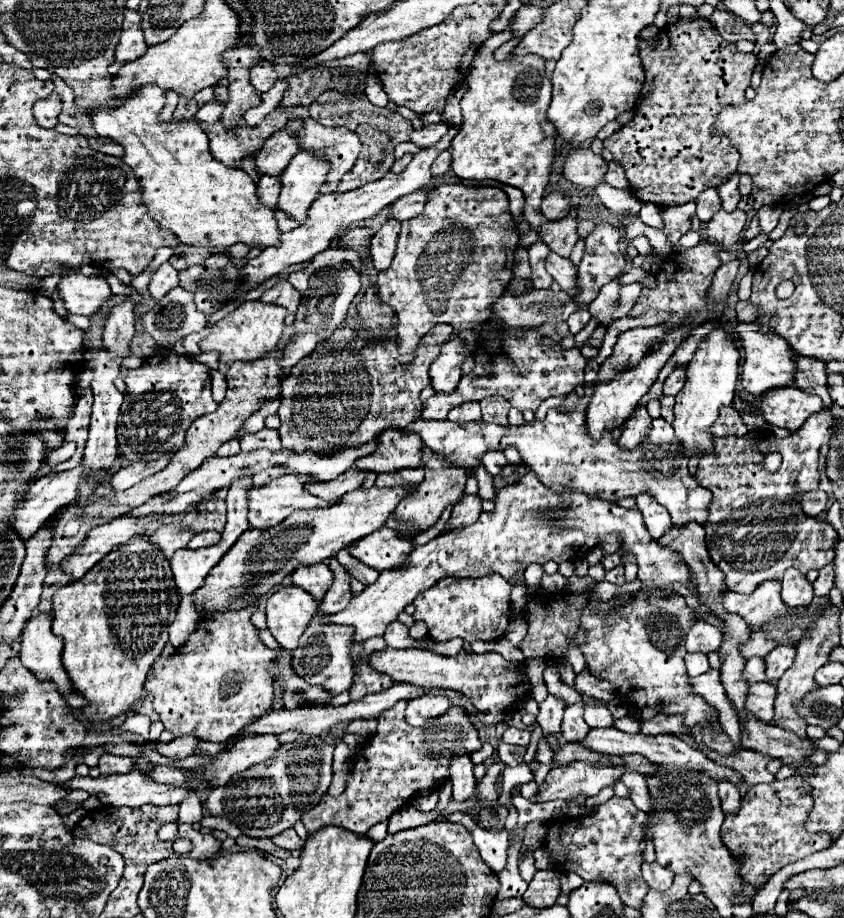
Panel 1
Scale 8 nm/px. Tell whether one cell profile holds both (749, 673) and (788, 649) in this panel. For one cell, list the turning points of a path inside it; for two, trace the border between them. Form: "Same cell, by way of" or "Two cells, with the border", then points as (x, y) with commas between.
Two cells, with the border (764, 658), (766, 663), (765, 675), (769, 679), (777, 681)

